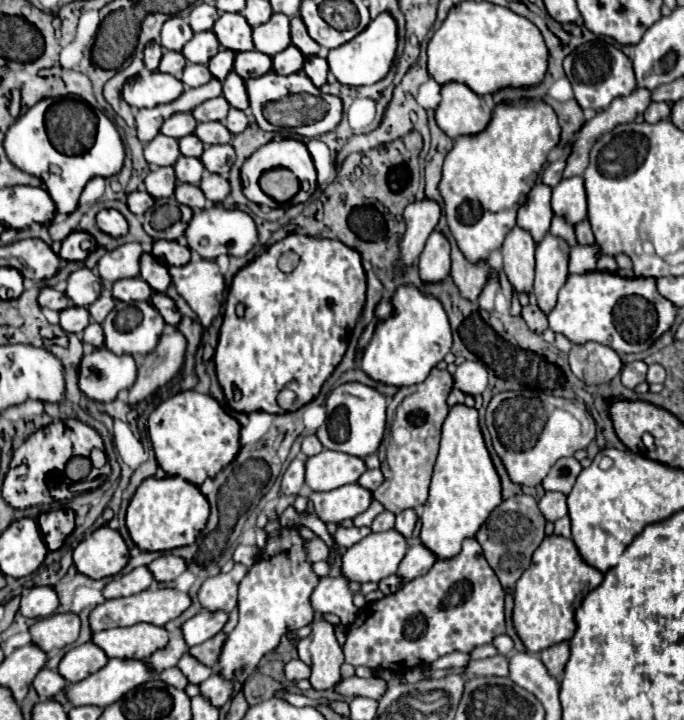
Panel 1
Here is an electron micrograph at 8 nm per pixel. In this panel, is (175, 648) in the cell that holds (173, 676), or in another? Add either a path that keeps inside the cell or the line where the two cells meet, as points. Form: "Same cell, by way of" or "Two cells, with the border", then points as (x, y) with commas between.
Two cells, with the border (156, 676), (160, 675), (164, 670), (167, 670), (168, 668), (173, 668), (174, 666), (177, 666)

